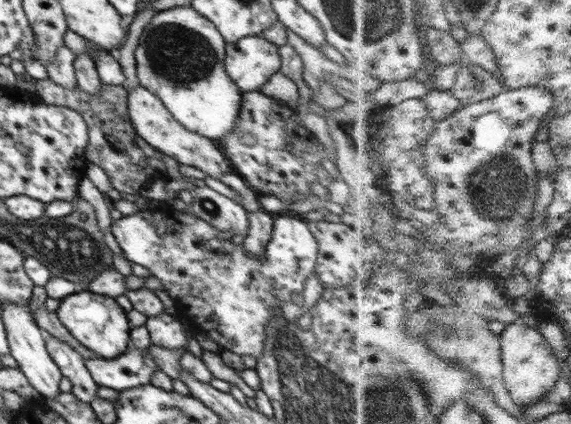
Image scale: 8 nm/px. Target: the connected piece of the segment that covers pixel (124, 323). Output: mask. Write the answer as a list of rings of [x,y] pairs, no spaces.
[[[80,290],[61,299],[56,313],[68,332],[86,348],[95,352],[98,357],[112,359],[131,346],[131,323],[126,317],[127,313],[124,314],[124,312],[125,310],[116,303],[114,298]]]

